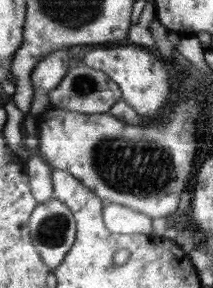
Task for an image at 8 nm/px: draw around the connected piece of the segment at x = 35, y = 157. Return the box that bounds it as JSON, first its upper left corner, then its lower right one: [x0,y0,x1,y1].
[24,153,53,204]

